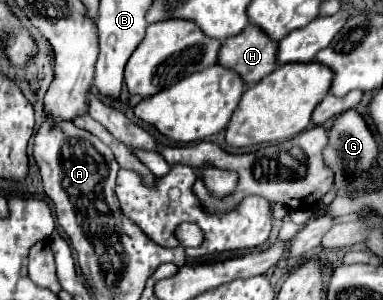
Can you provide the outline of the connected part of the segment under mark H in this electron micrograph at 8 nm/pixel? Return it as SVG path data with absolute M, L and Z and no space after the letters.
M250 25L246 31L222 43L218 61L236 71L250 87L274 71L274 55L278 55L278 43L264 31L258 31L258 27Z

